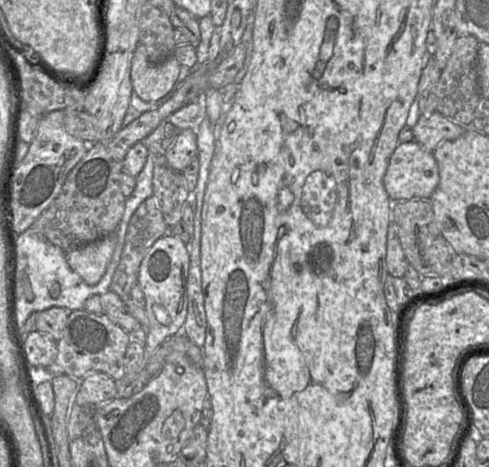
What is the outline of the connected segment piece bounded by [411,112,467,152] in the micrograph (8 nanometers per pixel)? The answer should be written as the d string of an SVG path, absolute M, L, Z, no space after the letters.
M434 112L420 115L411 130L413 141L432 152L442 142L457 139L467 128Z

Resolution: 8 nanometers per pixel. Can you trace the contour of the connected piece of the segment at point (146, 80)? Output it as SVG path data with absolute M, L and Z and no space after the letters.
M137 48L131 64L133 92L145 102L156 102L179 87L180 70L181 64L173 56L153 63Z

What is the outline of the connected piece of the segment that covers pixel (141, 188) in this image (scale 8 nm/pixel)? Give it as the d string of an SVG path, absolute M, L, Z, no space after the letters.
M149 154L142 171L136 176L135 189L126 200L125 211L117 230L125 231L133 213L143 201L153 195L152 177L157 157L158 155Z

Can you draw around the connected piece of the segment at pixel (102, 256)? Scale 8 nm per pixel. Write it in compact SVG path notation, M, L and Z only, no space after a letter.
M116 232L82 248L65 251L71 269L88 285L97 284L109 265L117 242Z

